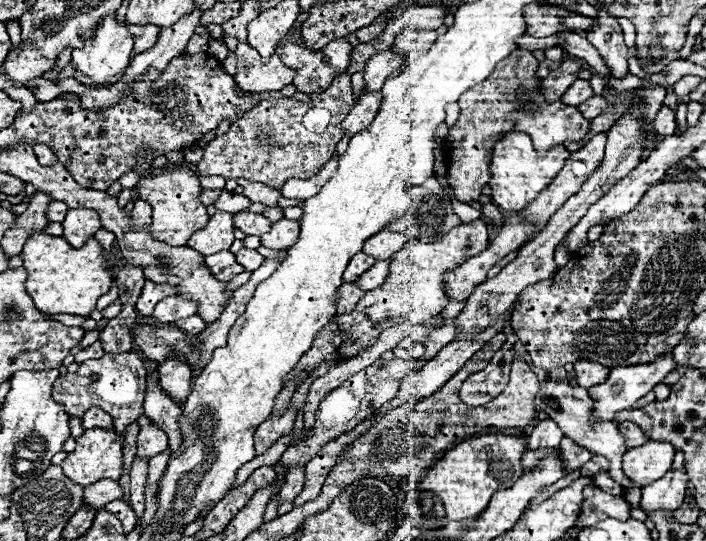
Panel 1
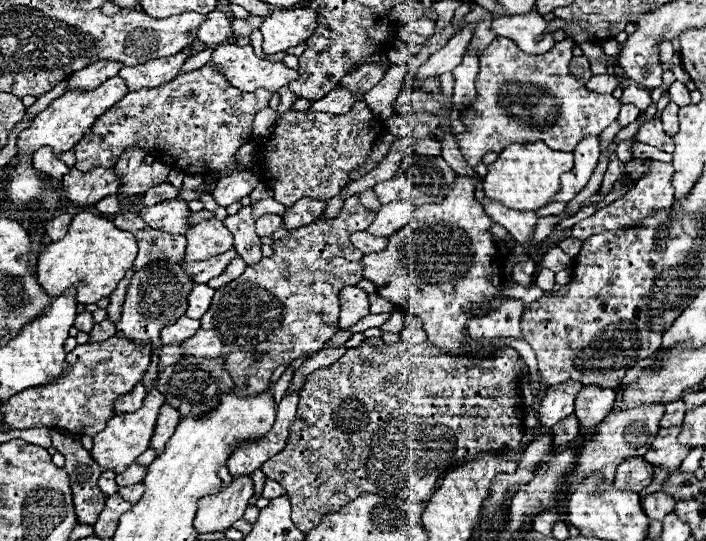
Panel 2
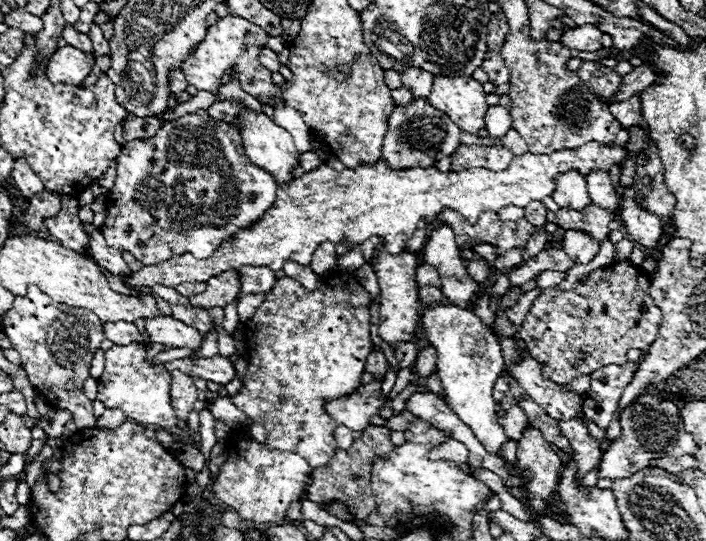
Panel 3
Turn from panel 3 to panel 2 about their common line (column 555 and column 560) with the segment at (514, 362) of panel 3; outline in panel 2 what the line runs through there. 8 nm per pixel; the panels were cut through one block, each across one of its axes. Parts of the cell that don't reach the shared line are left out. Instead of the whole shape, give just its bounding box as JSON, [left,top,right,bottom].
[538,380,584,426]

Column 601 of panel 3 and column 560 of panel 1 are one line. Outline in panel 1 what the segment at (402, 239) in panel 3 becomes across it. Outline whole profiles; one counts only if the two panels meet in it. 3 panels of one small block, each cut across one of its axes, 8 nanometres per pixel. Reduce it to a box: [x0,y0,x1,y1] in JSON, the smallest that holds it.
[488,132,570,212]

